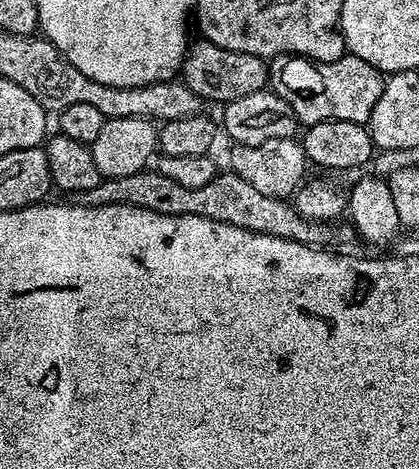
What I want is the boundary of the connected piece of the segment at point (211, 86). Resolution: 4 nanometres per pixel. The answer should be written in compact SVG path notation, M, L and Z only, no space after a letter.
M202 38L196 41L196 44L194 41L187 45L181 80L189 86L189 90L193 90L193 94L199 96L200 100L204 102L220 100L220 105L226 106L230 100L245 98L245 94L257 94L268 87L268 61L264 57L241 54L237 50L225 50Z

